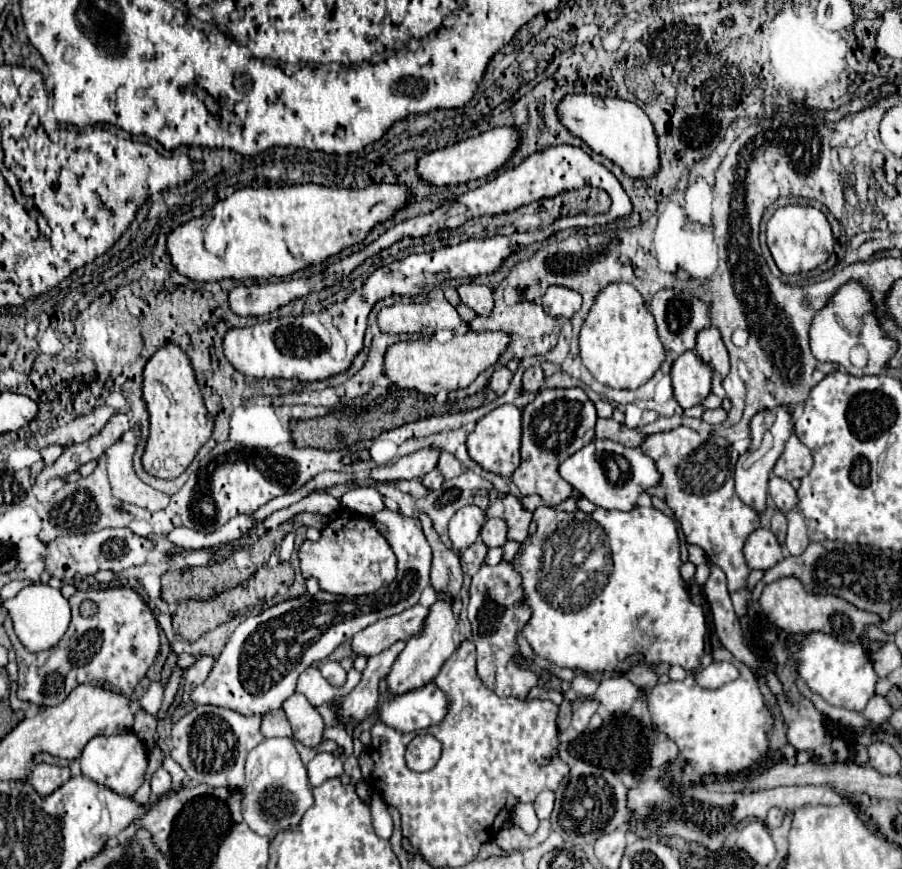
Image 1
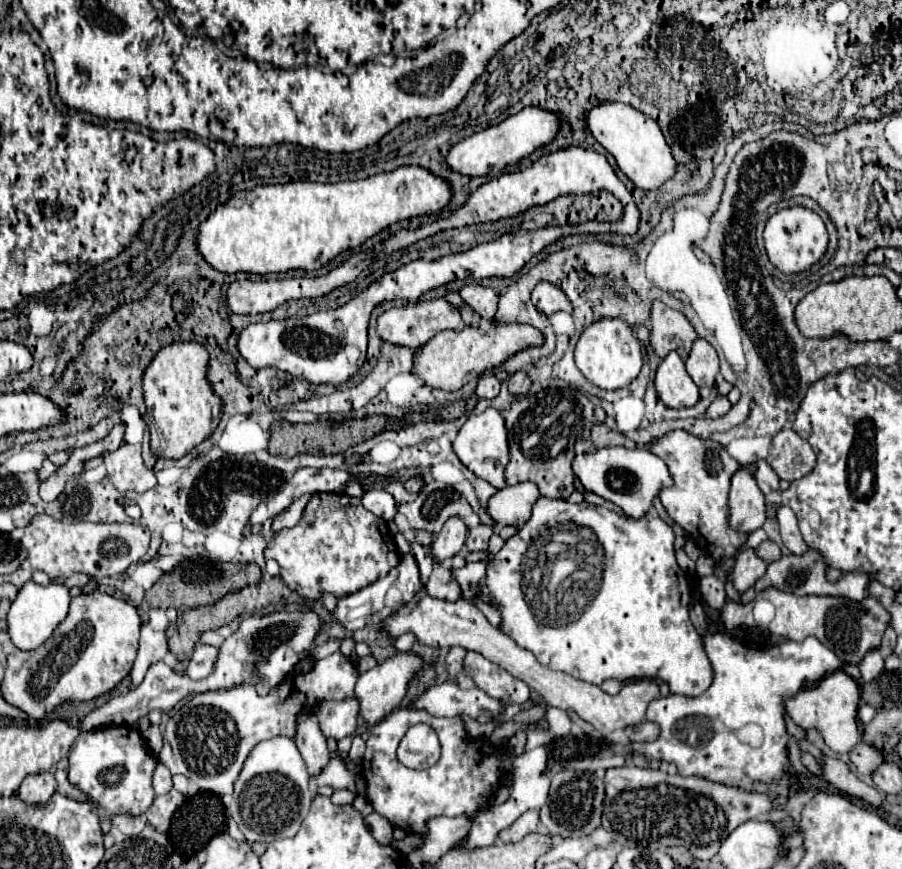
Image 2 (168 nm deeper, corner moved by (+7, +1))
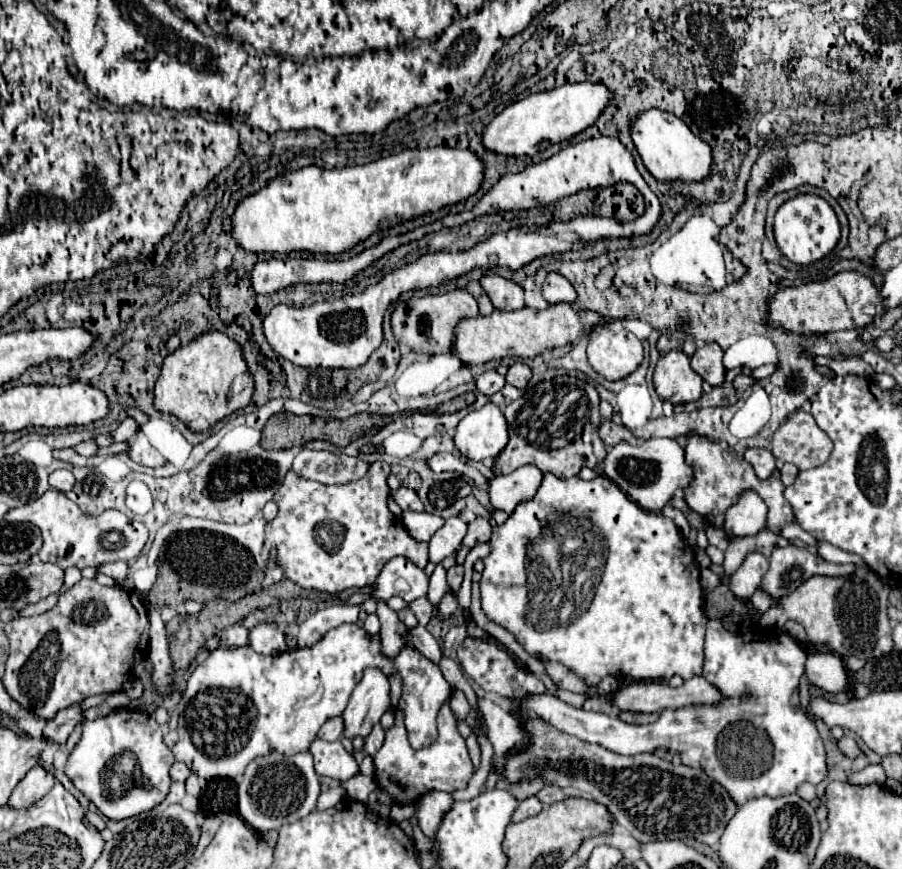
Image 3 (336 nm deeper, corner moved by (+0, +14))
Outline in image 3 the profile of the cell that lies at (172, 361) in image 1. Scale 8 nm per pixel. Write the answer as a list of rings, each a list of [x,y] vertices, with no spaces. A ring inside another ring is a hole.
[[[209,332],[165,358],[155,384],[155,408],[177,416],[193,432],[207,432],[215,422],[251,402],[255,384],[251,376],[249,388],[249,374],[241,346],[223,332]]]

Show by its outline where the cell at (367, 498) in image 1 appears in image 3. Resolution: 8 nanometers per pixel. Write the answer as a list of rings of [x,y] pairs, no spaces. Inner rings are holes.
[[[399,488],[395,494],[395,500],[397,500],[397,504],[403,508],[403,510],[413,510],[413,512],[423,512],[425,508],[423,508],[423,502],[419,500],[419,496],[417,496],[417,492],[415,490],[409,490],[409,488]]]

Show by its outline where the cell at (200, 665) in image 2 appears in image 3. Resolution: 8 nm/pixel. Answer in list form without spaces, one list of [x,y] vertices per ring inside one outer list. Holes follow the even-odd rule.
[[[243,624],[229,626],[217,634],[225,646],[245,646],[249,642],[249,630]]]

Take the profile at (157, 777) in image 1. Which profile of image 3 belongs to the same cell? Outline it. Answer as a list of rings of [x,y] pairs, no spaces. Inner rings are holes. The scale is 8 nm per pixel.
[[[175,762],[175,764],[171,766],[171,778],[173,778],[173,780],[185,782],[189,776],[191,776],[191,770],[187,768],[185,762]]]

